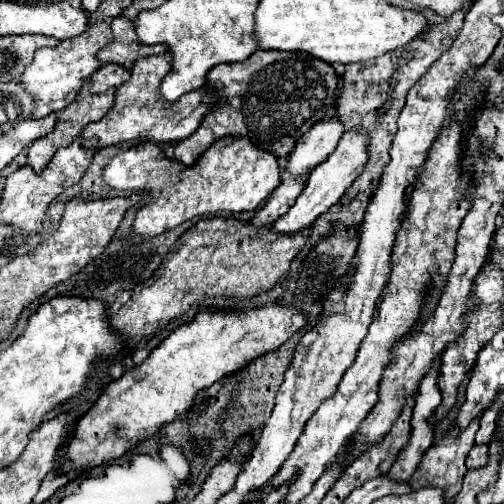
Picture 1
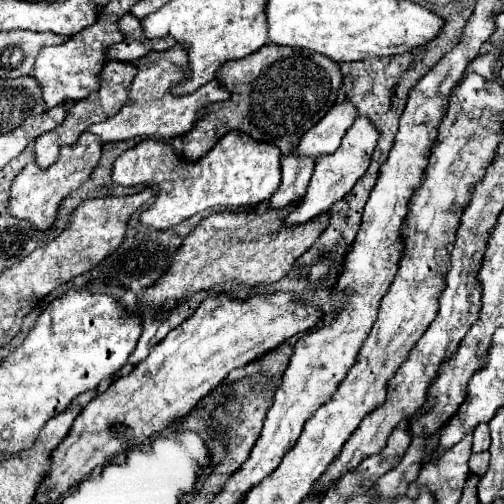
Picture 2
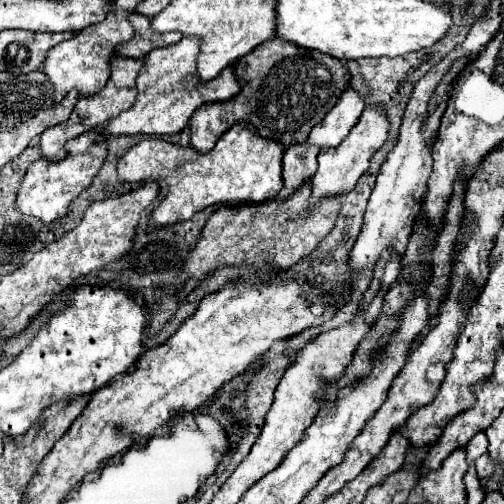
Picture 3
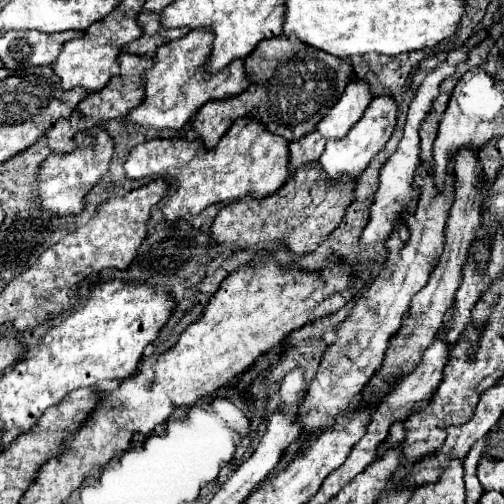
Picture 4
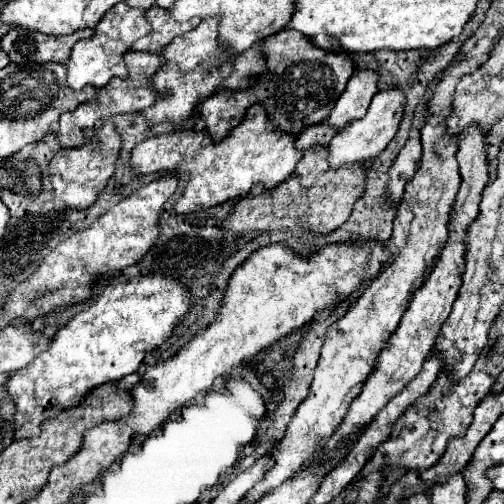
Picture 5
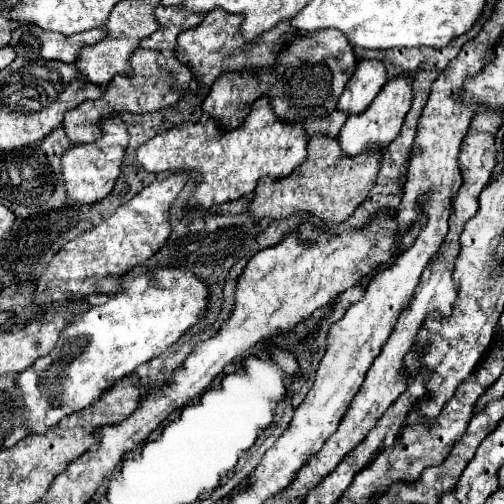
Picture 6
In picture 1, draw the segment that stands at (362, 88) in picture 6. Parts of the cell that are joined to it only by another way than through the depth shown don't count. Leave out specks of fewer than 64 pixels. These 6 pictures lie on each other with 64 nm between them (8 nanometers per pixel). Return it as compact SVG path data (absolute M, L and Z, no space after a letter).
M332 116L326 122L314 124L304 136L300 136L296 148L290 152L286 172L292 174L294 178L306 178L312 168L316 168L328 158L328 154L336 148L342 134L344 128L336 120L336 116Z

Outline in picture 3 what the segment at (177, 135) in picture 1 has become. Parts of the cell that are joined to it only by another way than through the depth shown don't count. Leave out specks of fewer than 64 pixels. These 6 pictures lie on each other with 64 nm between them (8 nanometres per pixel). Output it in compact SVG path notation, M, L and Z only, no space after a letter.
M184 36L178 44L152 50L144 58L144 66L138 74L136 88L138 96L136 102L120 112L116 118L108 120L106 126L96 128L104 138L108 136L134 136L134 134L154 134L154 136L172 136L182 132L194 110L198 110L202 104L208 102L222 102L230 100L238 94L238 82L232 72L232 68L224 68L216 80L210 80L208 84L200 84L200 78L196 76L196 56L198 56L198 38L196 36Z

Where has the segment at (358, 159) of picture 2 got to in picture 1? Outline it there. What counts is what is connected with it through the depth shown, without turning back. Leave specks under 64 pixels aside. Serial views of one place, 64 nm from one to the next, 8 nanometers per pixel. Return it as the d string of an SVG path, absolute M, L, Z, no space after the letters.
M346 132L336 150L320 164L316 166L310 176L308 176L308 182L306 182L306 188L304 192L298 196L298 200L294 202L294 206L284 214L280 216L280 220L276 220L272 224L272 230L276 234L298 234L302 232L304 228L310 228L310 224L320 216L324 214L332 204L336 204L342 194L348 190L348 186L356 180L356 176L364 170L364 164L368 160L366 156L366 146L368 146L368 138L362 136L362 134L354 134L354 132Z

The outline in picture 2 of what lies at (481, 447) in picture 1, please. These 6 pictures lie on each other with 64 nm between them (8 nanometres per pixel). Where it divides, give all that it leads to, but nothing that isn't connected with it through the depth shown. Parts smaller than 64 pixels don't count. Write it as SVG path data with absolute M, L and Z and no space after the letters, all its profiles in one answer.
M488 452L472 454L472 456L470 456L470 460L468 460L470 472L472 472L472 474L478 474L478 476L484 476L484 474L486 474L486 470L488 470L488 462L490 462Z

